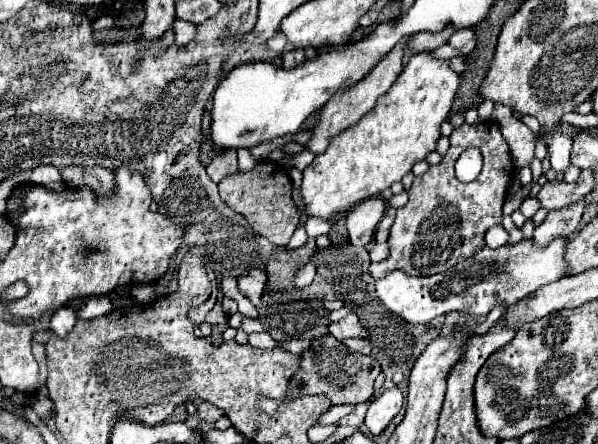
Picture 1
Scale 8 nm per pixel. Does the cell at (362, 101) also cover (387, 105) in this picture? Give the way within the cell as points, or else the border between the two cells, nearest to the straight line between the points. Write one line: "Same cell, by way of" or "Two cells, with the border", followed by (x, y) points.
Two cells, with the border (350, 126), (354, 126), (366, 114), (369, 114), (370, 110), (376, 107), (378, 100), (388, 90), (391, 90), (392, 84), (397, 80)

